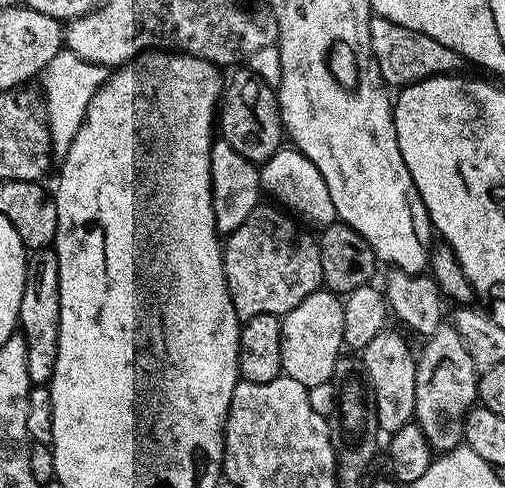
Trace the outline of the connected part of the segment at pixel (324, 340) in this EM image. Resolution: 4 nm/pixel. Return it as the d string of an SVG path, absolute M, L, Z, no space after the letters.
M321 290L302 298L294 310L284 313L282 326L282 372L302 382L304 388L313 388L329 383L336 372L336 363L344 348L342 338L343 299L337 293Z

